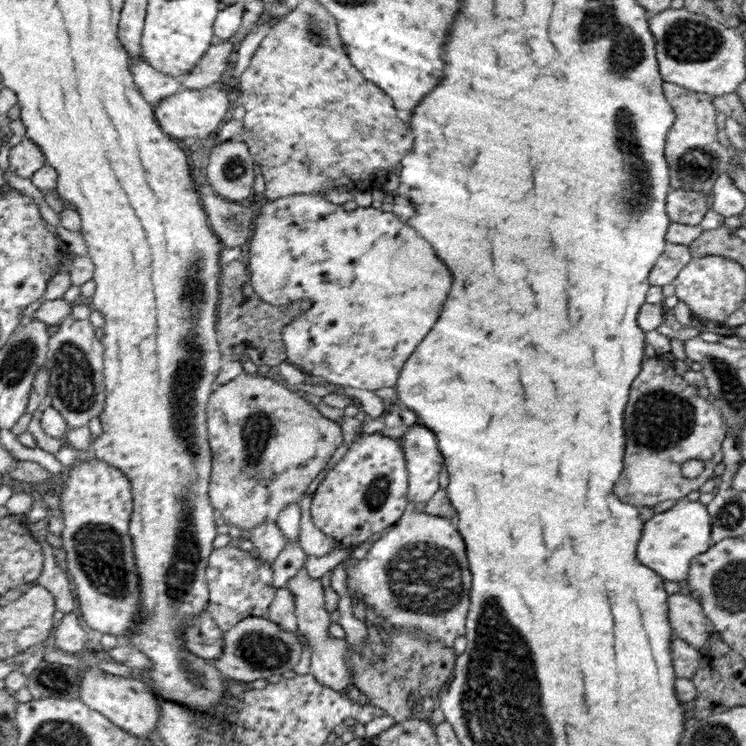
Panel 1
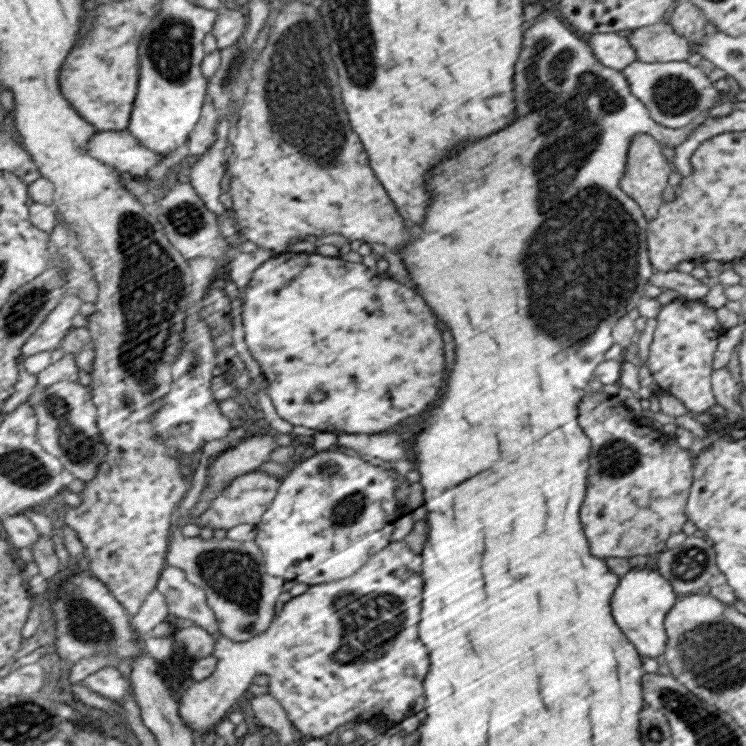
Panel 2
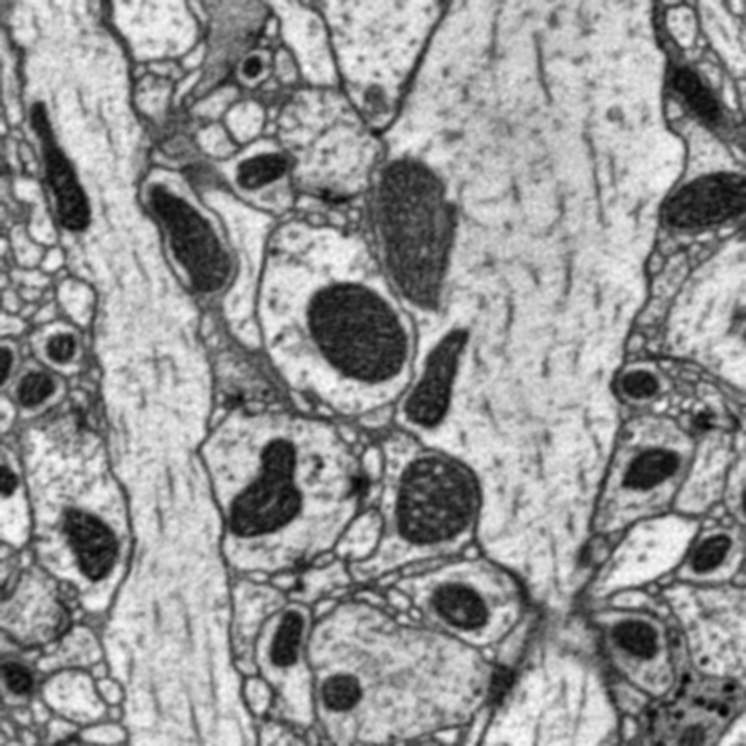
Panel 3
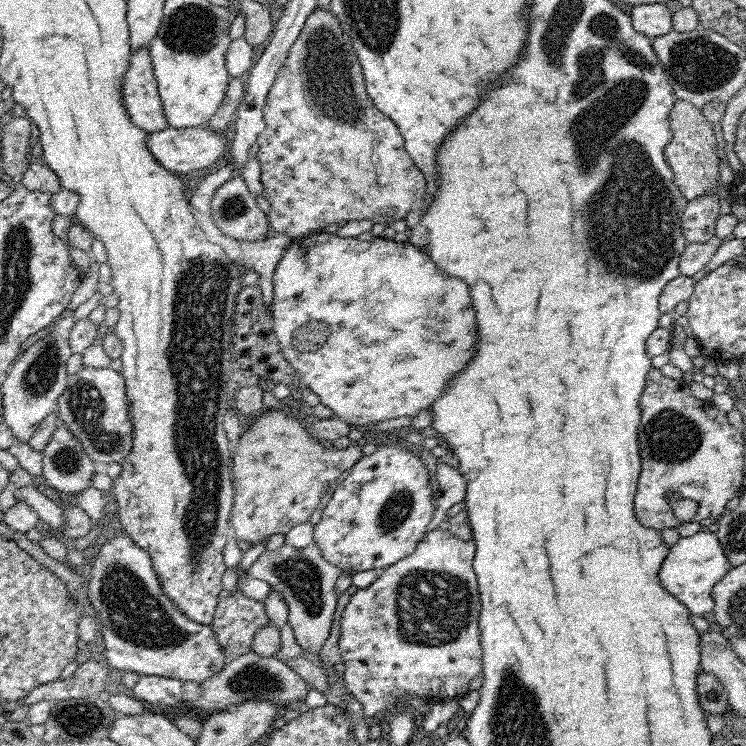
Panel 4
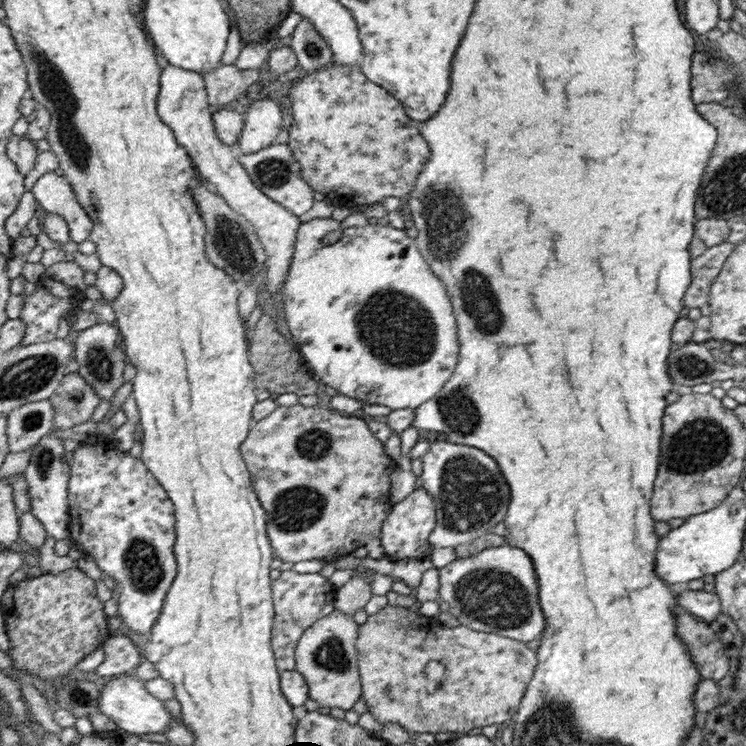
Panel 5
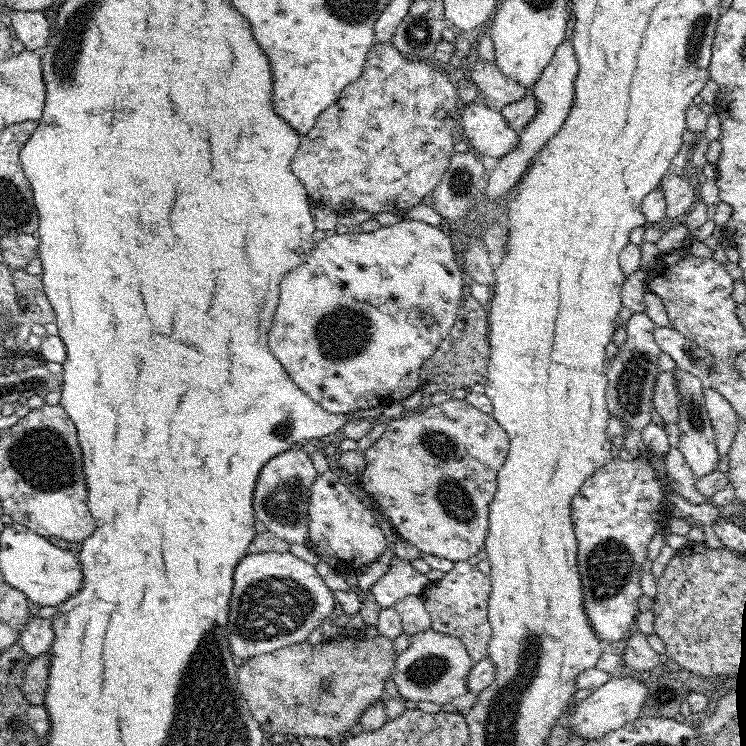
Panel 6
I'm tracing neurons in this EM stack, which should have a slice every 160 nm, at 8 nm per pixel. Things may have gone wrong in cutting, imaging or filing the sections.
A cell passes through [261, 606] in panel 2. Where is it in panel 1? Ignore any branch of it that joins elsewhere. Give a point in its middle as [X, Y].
[329, 657]

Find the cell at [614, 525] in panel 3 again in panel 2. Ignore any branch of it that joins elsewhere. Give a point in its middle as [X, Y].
[639, 481]

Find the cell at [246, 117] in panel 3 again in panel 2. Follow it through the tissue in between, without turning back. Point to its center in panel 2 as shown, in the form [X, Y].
[120, 148]

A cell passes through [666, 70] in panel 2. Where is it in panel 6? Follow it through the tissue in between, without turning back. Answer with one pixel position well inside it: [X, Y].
[11, 92]

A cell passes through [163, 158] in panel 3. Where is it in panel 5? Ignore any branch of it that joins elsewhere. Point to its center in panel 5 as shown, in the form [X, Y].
[276, 170]

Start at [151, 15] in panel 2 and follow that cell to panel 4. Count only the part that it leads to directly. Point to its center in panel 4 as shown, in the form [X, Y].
[141, 93]

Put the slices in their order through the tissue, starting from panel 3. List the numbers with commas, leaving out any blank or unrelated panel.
3, 5, 6, 1, 4, 2

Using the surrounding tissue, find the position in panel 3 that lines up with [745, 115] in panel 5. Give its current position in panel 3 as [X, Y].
[715, 130]

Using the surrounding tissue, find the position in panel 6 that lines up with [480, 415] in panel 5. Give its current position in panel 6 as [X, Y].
[269, 424]

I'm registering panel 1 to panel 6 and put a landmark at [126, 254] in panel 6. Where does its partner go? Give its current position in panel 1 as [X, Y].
[571, 222]

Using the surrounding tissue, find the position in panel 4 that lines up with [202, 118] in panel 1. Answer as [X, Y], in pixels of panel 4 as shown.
[210, 149]

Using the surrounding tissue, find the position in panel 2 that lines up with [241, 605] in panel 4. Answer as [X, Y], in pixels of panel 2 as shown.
[180, 611]

